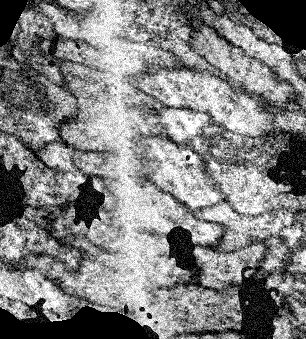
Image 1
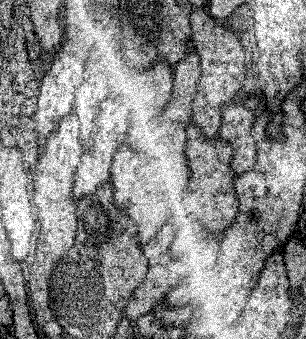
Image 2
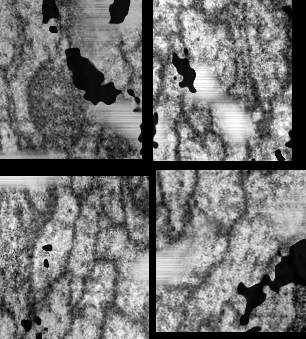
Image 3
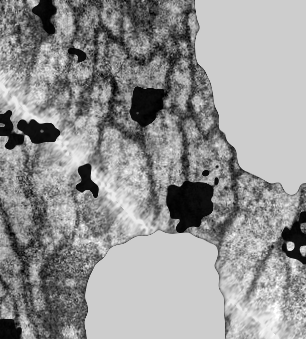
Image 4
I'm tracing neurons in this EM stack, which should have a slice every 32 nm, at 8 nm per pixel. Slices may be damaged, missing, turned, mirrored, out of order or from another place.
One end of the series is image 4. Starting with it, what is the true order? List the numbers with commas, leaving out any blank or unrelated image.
4, 3, 2, 1

